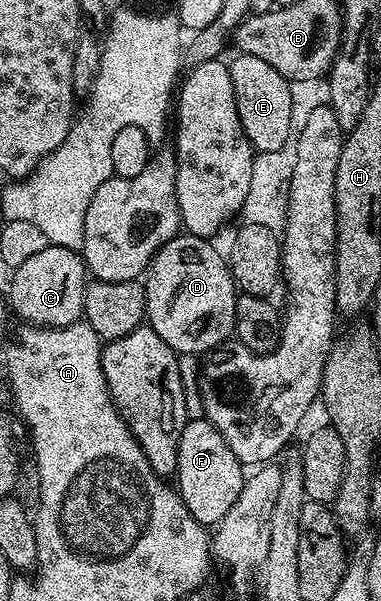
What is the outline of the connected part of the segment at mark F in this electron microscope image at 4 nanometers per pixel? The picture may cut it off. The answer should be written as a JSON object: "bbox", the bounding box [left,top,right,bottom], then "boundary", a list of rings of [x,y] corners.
{"bbox":[174,417,245,528],"boundary":[[[206,417],[188,421],[181,432],[181,440],[177,448],[177,468],[174,477],[179,478],[177,489],[185,508],[203,526],[214,528],[237,504],[237,496],[241,496],[241,488],[245,481],[245,467],[233,456],[233,448],[225,444],[225,436],[217,432],[217,428]]]}

